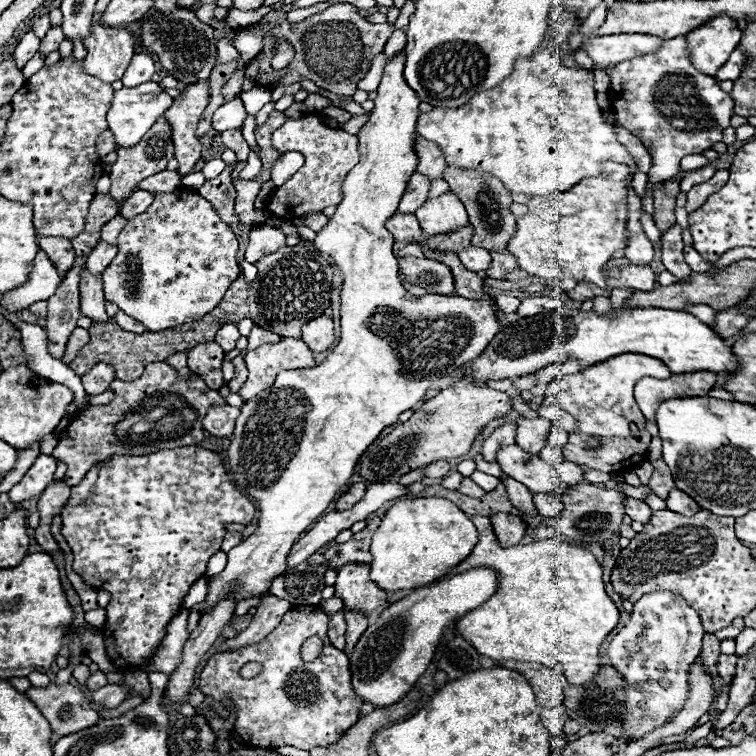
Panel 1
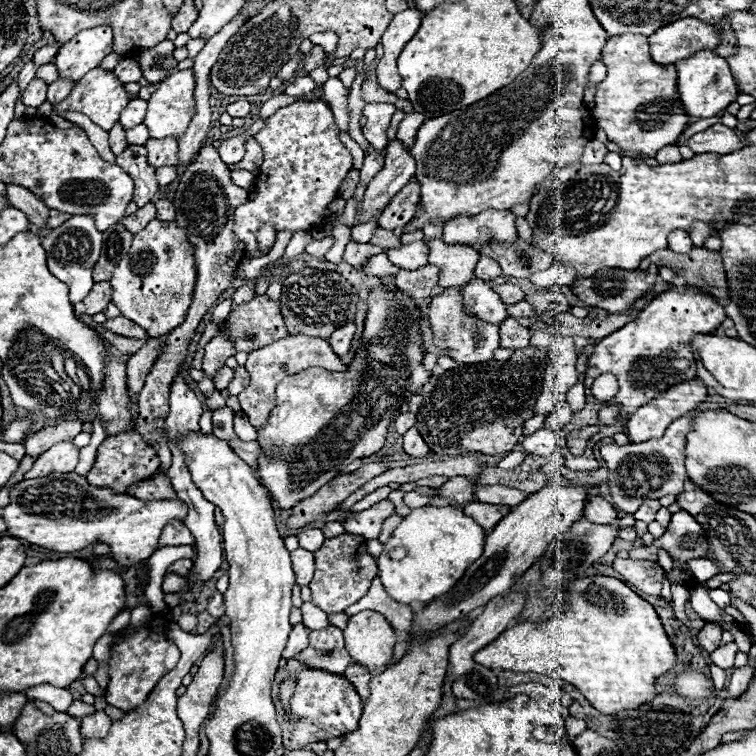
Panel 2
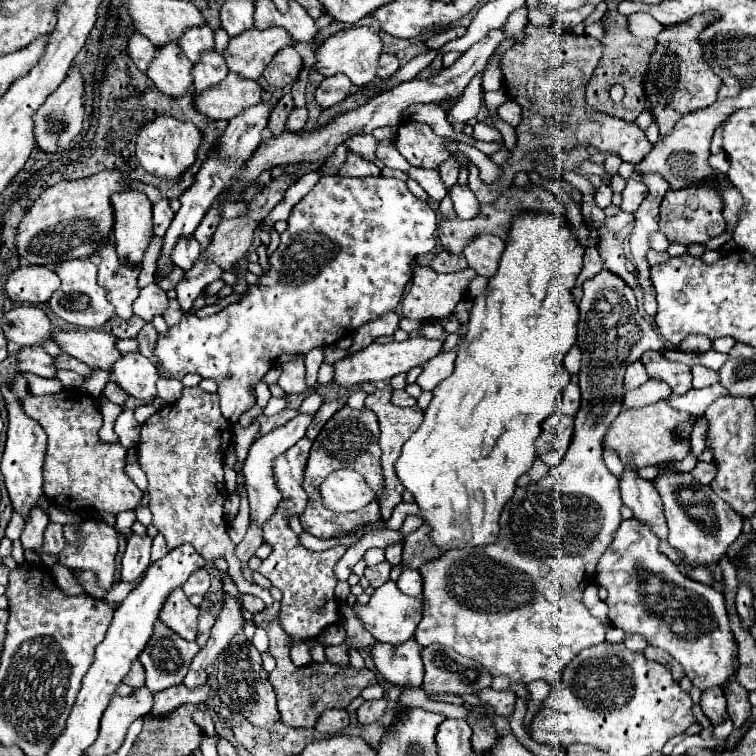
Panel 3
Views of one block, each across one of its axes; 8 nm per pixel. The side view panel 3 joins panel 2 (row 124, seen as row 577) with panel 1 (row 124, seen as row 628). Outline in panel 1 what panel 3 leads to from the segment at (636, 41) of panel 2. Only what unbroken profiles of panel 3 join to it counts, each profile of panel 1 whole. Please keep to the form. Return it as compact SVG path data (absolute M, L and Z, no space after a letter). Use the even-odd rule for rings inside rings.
M684 36L664 40L664 44L656 52L642 58L620 62L612 70L608 70L608 74L612 78L608 96L618 116L618 122L624 128L628 128L634 136L638 136L646 148L650 148L652 154L652 168L648 172L650 184L676 176L680 172L680 160L684 156L702 154L704 150L710 150L716 142L722 142L722 130L730 126L730 118L734 114L734 100L718 86L716 78L704 76L704 72L696 72L692 60L688 58L688 46Z

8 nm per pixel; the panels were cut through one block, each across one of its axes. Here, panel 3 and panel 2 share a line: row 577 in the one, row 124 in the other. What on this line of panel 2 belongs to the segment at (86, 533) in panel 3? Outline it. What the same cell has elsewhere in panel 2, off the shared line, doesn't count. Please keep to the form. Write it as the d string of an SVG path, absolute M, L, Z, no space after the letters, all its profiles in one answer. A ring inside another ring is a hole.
M94 68L76 82L70 96L56 106L56 112L82 112L106 132L118 122L130 96L122 82L108 70Z

